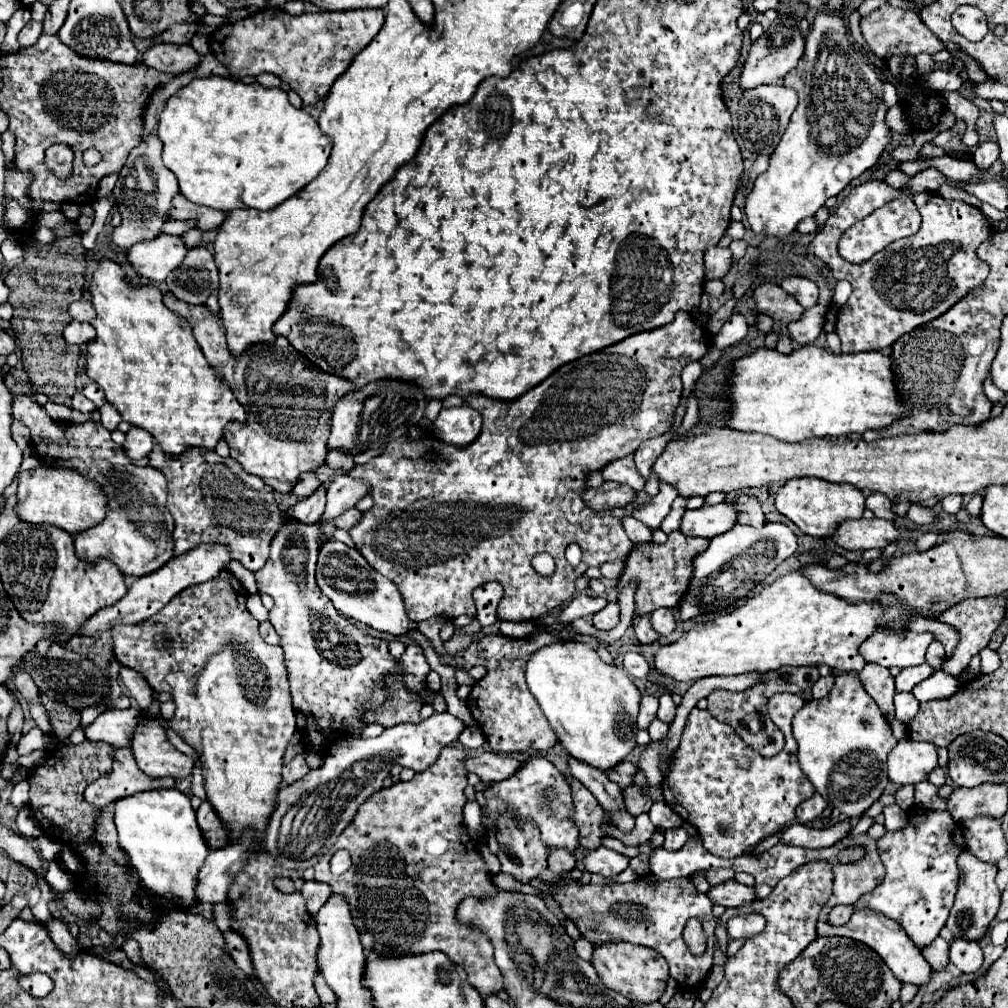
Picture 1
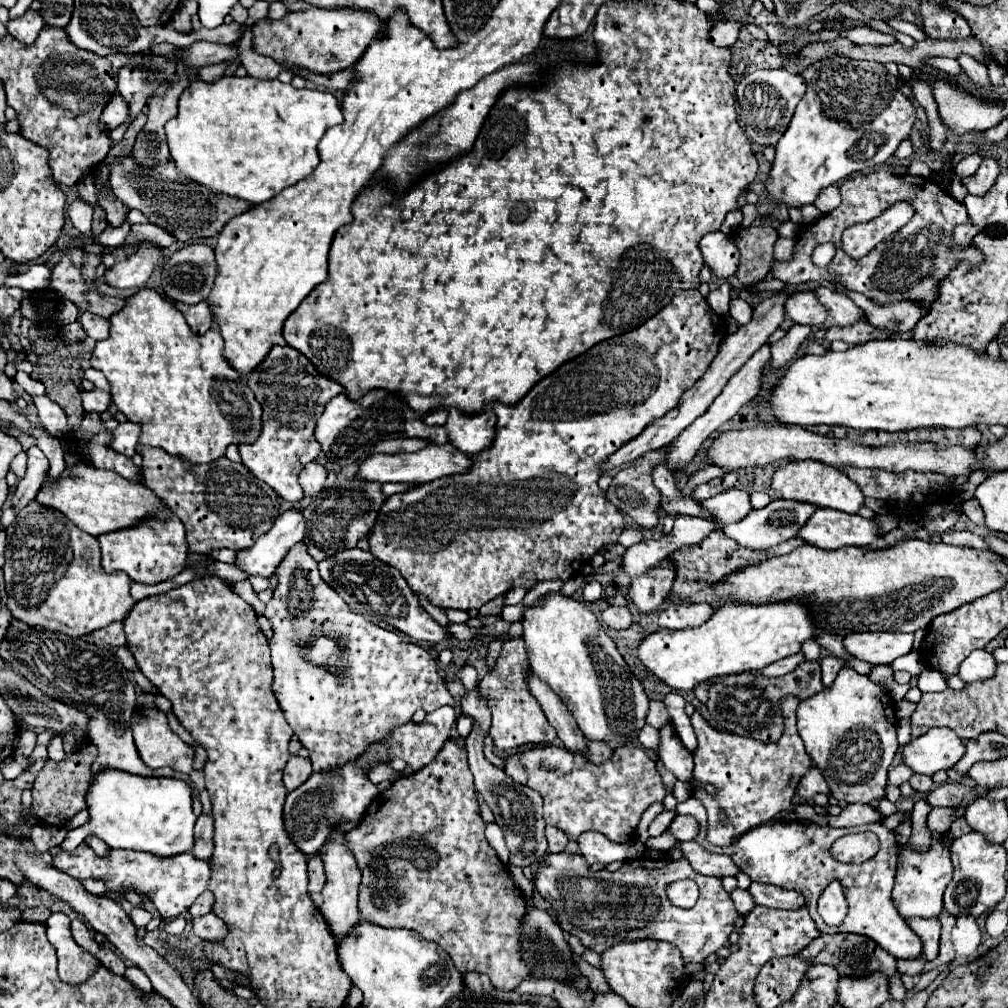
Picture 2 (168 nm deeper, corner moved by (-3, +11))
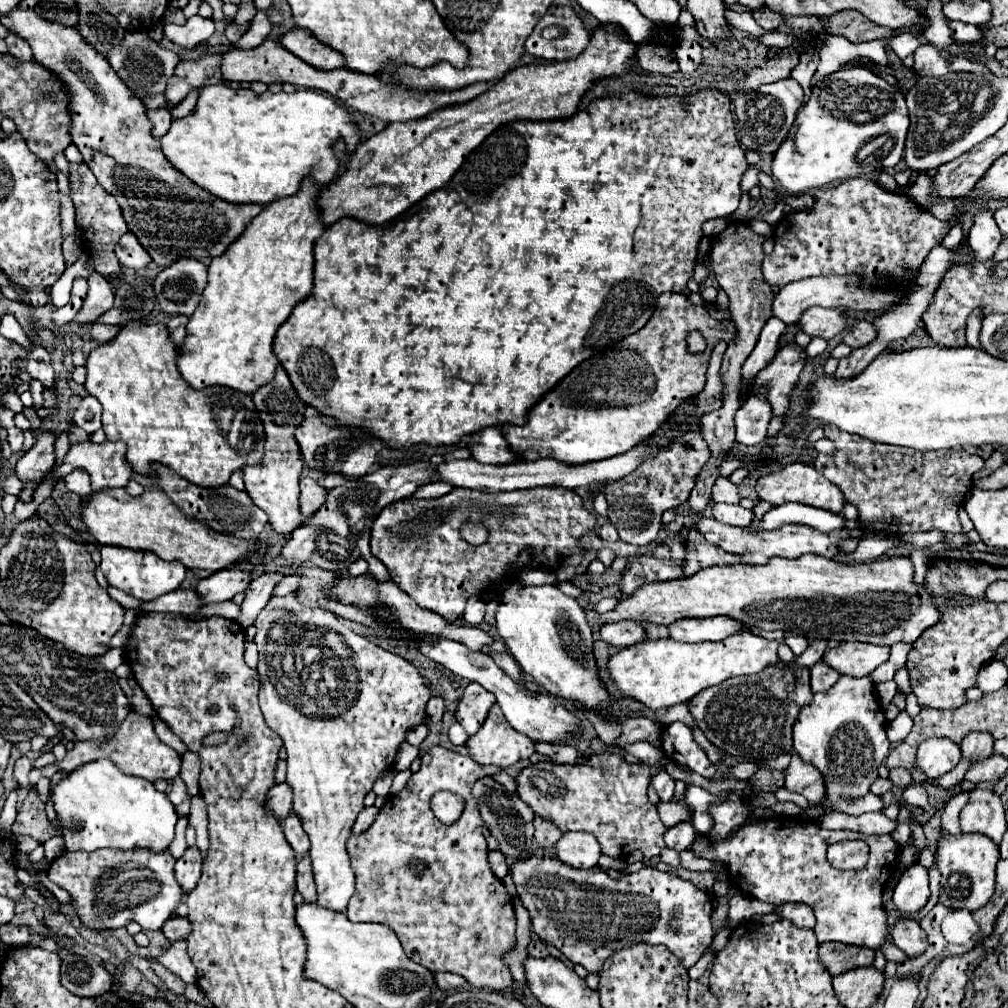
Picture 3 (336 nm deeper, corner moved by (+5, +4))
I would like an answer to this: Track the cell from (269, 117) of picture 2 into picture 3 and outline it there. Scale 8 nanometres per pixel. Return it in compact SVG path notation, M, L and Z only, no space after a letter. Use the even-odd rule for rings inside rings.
M223 83L201 87L197 107L191 115L175 119L167 135L161 137L165 157L175 169L197 183L211 195L229 203L259 203L267 205L283 197L291 197L301 189L301 181L311 177L315 185L329 185L341 173L341 163L333 153L333 143L343 139L347 153L353 155L361 143L361 131L355 119L335 99L319 91L295 93L255 93L245 87L227 87Z

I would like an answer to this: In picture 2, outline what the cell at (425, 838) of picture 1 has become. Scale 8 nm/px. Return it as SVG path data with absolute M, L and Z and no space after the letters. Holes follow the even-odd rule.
M447 740L441 748L441 752L437 754L437 758L427 764L425 768L421 768L419 772L411 774L411 776L401 776L399 780L395 780L385 792L381 792L365 810L359 826L355 826L353 830L349 830L345 834L345 846L349 848L349 852L355 856L357 866L363 874L361 878L361 886L359 886L359 912L361 918L367 922L375 922L379 926L385 928L409 928L419 932L425 940L433 940L437 942L453 960L453 964L457 966L457 970L461 974L465 972L479 972L479 974L487 974L493 982L493 986L497 990L513 990L517 984L521 984L521 980L525 980L527 974L527 966L523 966L523 962L519 962L519 920L525 912L525 898L521 894L521 890L513 884L513 880L509 878L509 872L505 868L505 864L497 858L495 850L487 844L485 836L483 836L483 820L479 816L479 804L475 798L475 786L473 786L473 774L469 770L467 764L467 748L455 744L453 740Z

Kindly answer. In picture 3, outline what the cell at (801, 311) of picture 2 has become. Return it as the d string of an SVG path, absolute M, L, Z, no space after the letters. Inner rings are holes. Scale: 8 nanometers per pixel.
M811 307L803 313L799 325L811 337L823 337L829 341L847 327L847 319L845 319L845 313L841 309Z

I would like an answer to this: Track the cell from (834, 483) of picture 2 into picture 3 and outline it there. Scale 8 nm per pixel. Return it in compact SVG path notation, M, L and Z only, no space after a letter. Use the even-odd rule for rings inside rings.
M791 463L791 465L785 465L777 473L769 473L765 477L757 479L757 495L763 501L771 503L773 507L795 501L795 503L827 509L833 513L841 513L841 509L845 505L845 497L843 497L841 489L835 483L831 483L829 479L825 479L813 465L807 465L807 463Z

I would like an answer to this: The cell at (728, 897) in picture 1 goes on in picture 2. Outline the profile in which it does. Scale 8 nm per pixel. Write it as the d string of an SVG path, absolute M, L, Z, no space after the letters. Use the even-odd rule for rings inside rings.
M751 882L749 894L753 896L755 904L769 906L769 908L785 908L793 910L805 904L805 898L795 890L783 890L779 886L769 886L763 882Z

